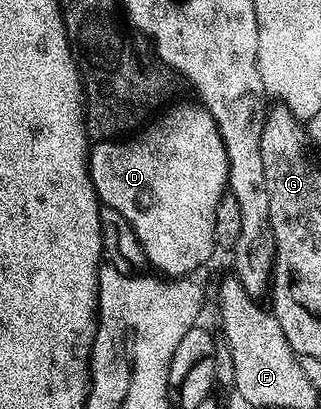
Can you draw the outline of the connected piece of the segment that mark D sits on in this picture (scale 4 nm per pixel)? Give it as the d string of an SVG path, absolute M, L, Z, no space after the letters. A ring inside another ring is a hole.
M193 102L170 105L170 110L159 115L138 138L97 140L89 147L89 175L98 202L115 208L115 212L128 220L143 248L146 263L162 270L157 272L165 276L192 275L192 270L199 269L212 256L217 246L216 204L226 194L229 184L229 161L219 128L211 112Z

